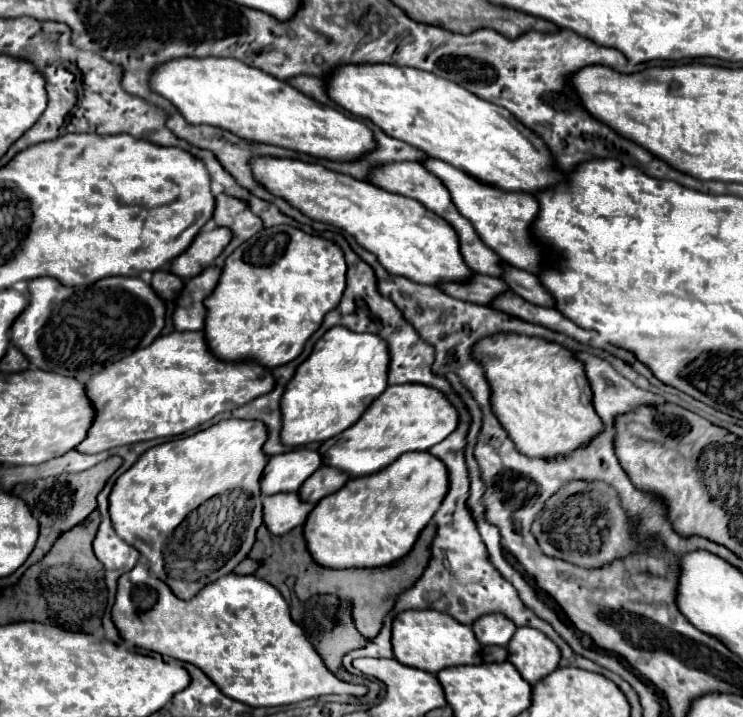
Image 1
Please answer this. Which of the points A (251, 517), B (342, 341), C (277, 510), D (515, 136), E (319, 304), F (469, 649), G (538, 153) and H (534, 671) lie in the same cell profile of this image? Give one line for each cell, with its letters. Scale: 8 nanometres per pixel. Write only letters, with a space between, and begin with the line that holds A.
A
B
C
D G
E
F
H

